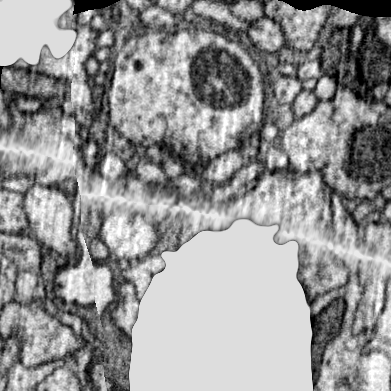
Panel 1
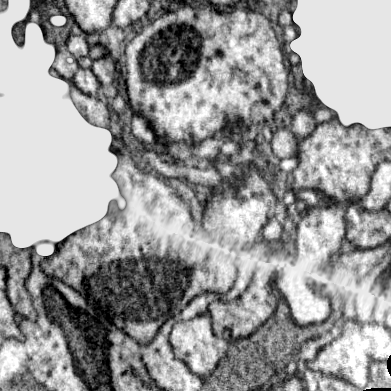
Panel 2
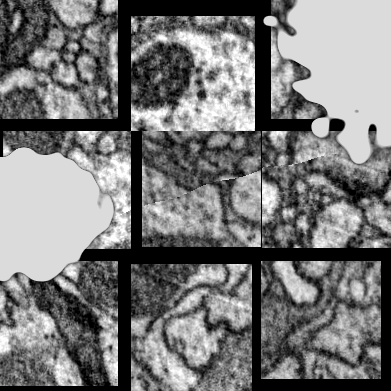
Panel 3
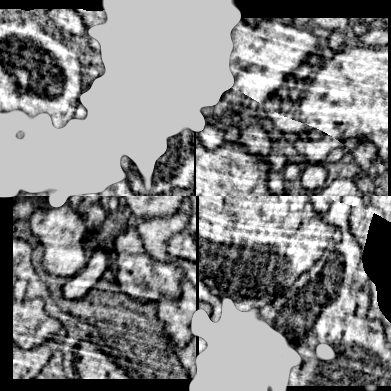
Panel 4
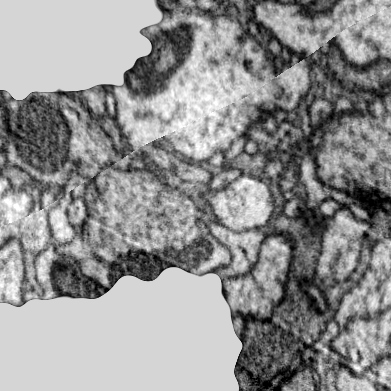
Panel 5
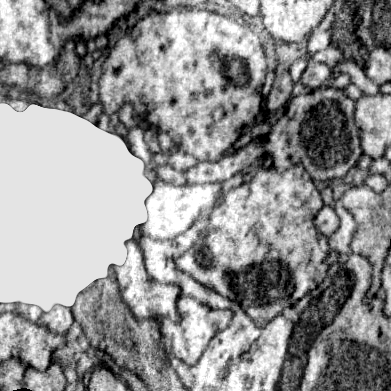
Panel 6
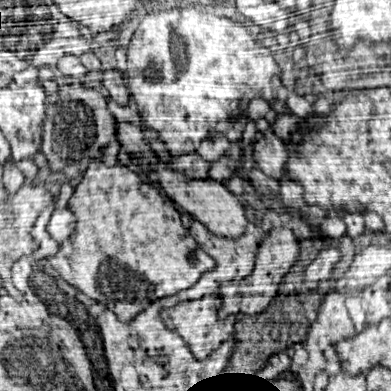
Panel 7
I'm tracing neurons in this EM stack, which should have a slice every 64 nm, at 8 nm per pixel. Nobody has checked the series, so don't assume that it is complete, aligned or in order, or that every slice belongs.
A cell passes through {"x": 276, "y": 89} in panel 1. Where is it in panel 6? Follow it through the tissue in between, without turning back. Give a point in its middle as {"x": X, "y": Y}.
{"x": 281, "y": 91}

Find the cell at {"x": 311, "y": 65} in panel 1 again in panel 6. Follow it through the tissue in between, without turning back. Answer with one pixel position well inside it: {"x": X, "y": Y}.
{"x": 319, "y": 41}

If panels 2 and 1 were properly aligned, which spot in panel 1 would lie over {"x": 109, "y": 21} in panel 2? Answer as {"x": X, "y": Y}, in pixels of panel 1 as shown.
{"x": 283, "y": 43}

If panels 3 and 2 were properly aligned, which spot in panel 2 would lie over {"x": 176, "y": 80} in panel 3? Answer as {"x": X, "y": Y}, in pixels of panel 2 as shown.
{"x": 186, "y": 58}

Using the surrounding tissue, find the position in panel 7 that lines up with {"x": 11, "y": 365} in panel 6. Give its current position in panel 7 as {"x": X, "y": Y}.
{"x": 378, "y": 374}

